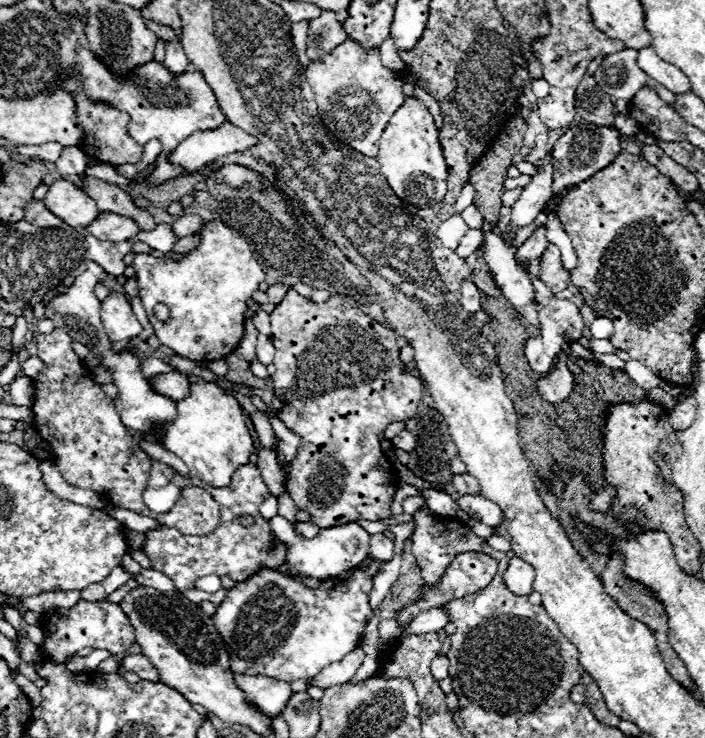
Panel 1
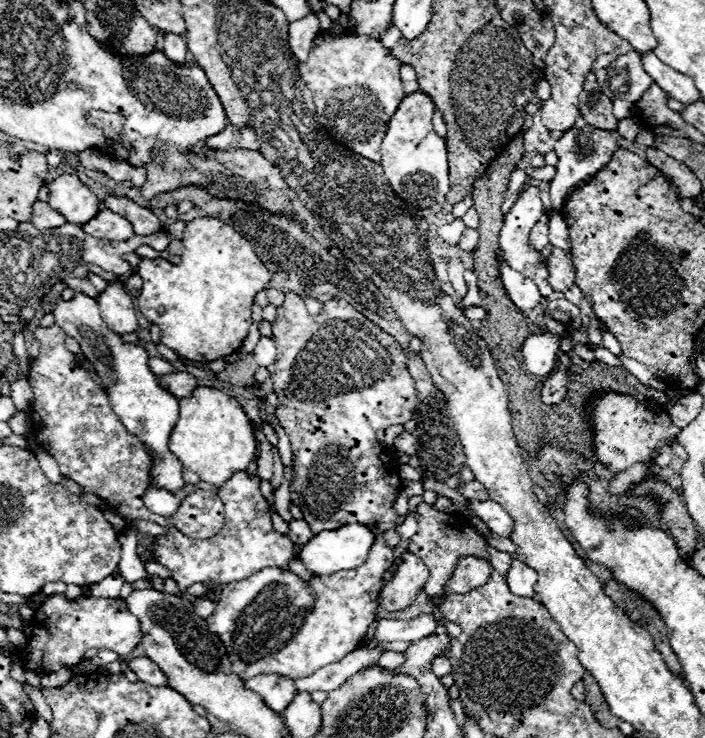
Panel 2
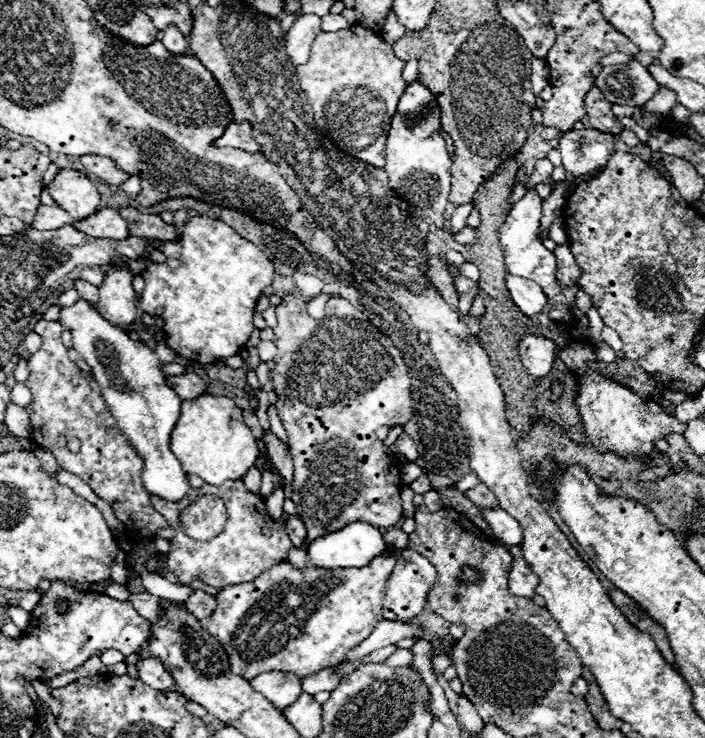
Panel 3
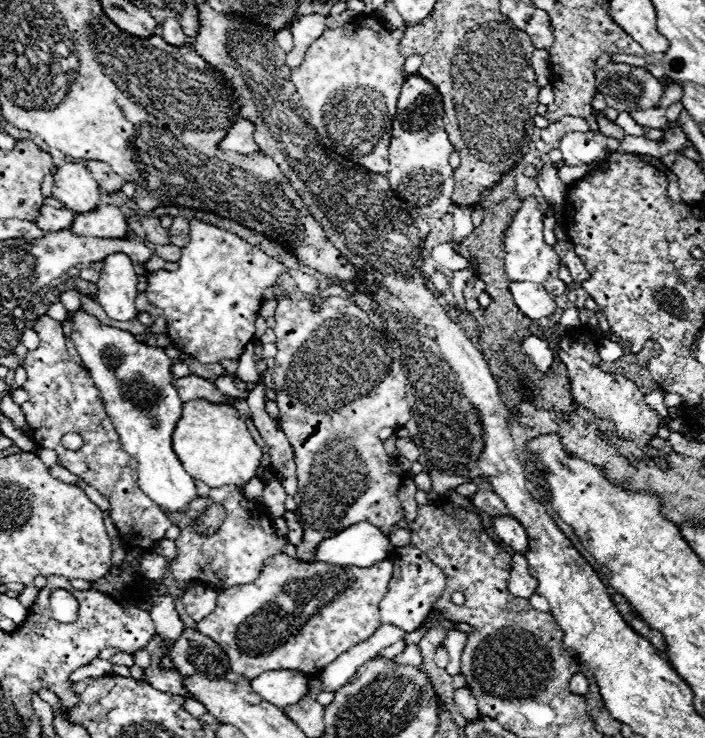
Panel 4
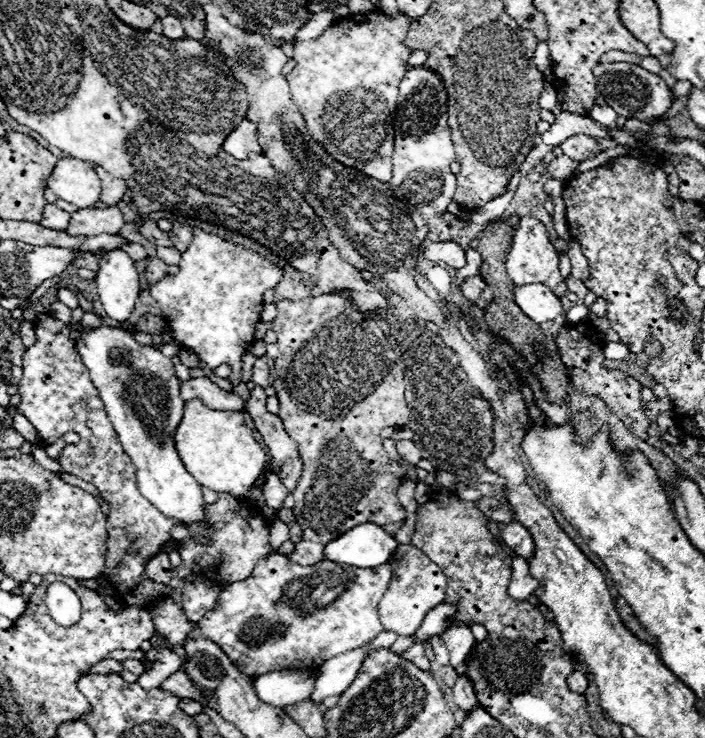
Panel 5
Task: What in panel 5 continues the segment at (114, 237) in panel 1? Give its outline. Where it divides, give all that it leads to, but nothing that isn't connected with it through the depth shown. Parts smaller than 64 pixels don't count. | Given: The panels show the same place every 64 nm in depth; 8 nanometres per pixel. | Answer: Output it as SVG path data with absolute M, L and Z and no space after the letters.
M110 206L110 208L92 208L74 212L66 232L72 236L120 234L122 226L124 226L122 212L118 210L118 206Z

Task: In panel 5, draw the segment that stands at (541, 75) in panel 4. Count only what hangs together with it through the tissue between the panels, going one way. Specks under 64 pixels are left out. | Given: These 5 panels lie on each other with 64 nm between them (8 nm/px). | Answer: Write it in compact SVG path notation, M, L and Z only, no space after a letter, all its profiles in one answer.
M538 42L534 52L533 62L542 73L544 73L546 69L551 66L547 42Z

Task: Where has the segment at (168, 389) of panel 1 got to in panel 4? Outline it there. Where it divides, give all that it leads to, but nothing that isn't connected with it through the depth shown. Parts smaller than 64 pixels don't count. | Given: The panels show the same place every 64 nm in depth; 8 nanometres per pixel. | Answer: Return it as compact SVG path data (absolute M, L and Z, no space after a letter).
M190 374L188 378L174 378L172 384L176 386L182 402L198 400L198 398L206 398L210 402L226 402L226 398L220 394L220 390L206 378Z

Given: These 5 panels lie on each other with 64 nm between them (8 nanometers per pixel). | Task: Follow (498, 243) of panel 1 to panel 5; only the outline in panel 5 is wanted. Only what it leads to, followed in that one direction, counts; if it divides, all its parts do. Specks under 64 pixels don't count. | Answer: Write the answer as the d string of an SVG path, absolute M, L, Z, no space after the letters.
M514 286L514 300L520 310L534 322L542 324L562 314L560 300L546 286Z

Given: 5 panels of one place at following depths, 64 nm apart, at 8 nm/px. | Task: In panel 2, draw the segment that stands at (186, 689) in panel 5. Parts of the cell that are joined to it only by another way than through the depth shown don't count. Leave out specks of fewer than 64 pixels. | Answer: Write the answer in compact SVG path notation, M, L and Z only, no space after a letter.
M138 656L138 658L130 658L128 660L128 668L132 672L138 674L138 678L142 682L148 682L152 686L166 686L166 676L162 674L162 670L146 656Z

